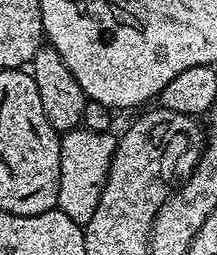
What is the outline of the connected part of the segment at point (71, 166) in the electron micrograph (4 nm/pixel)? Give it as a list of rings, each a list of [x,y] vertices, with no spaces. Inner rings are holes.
[[[79,126],[61,136],[60,145],[60,193],[57,210],[62,211],[72,221],[85,224],[92,217],[96,205],[100,201],[100,193],[106,184],[110,162],[114,156],[113,134],[105,131],[89,131]]]

